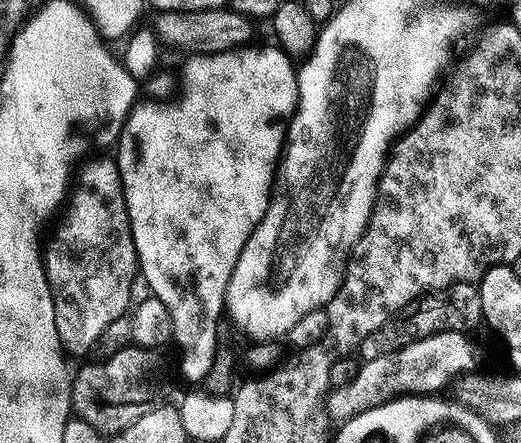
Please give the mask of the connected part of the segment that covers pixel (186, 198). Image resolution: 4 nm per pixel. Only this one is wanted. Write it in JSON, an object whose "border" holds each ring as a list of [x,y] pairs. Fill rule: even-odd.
{"border":[[[245,47],[226,51],[225,53],[193,53],[187,58],[184,65],[184,77],[182,73],[182,94],[180,102],[175,103],[137,103],[133,105],[126,123],[120,132],[120,140],[115,146],[114,160],[120,172],[120,182],[124,188],[126,199],[126,211],[132,228],[132,238],[136,248],[136,264],[142,281],[148,284],[147,292],[157,297],[173,317],[173,326],[177,329],[176,341],[180,343],[180,373],[188,381],[204,383],[213,366],[216,349],[216,330],[222,324],[222,318],[226,313],[224,300],[230,283],[230,275],[234,275],[234,267],[242,255],[242,247],[250,239],[250,235],[258,227],[258,223],[266,215],[268,199],[272,196],[272,187],[276,180],[282,150],[286,144],[285,122],[291,118],[296,111],[296,100],[298,99],[298,83],[296,75],[297,66],[293,58],[289,57],[279,47]],[[256,57],[260,57],[260,169],[224,169],[224,161],[236,161],[236,149],[248,149],[248,89],[256,89]]]}

